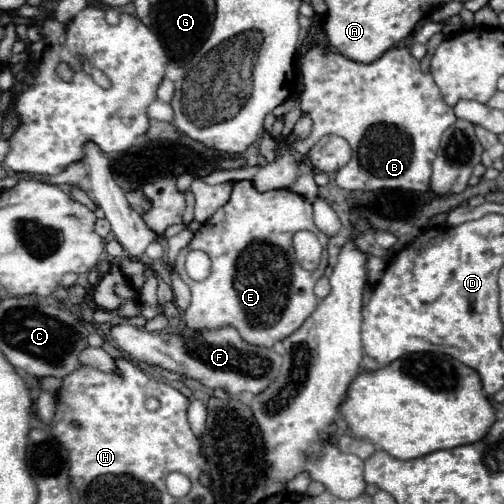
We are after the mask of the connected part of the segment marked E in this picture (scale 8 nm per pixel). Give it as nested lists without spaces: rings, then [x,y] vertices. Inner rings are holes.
[[[242,180],[234,184],[232,196],[226,206],[222,206],[208,224],[202,224],[200,230],[194,234],[192,242],[180,250],[176,258],[176,272],[180,278],[190,286],[192,302],[190,308],[184,312],[184,320],[188,328],[202,330],[202,328],[222,328],[224,324],[232,324],[248,344],[272,348],[276,342],[288,338],[304,320],[316,310],[318,298],[314,296],[312,288],[316,280],[324,274],[324,268],[318,268],[314,272],[308,272],[300,268],[300,264],[294,258],[294,244],[292,238],[300,230],[310,230],[316,236],[322,238],[322,244],[326,246],[326,236],[316,228],[312,220],[312,204],[308,204],[302,196],[290,192],[290,190],[270,190],[270,192],[258,192],[252,182]],[[190,250],[204,250],[212,260],[212,272],[206,280],[194,282],[188,278],[184,270],[184,258]]]

